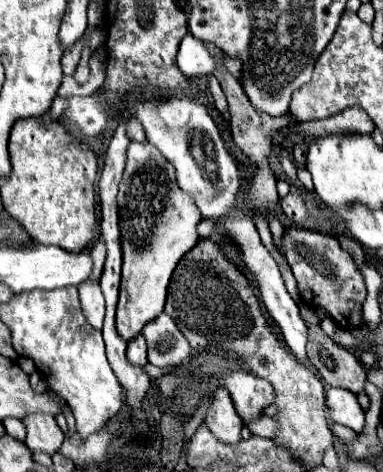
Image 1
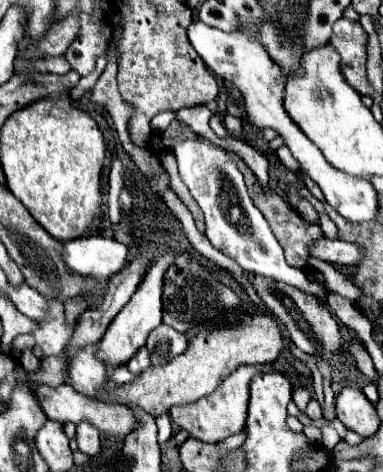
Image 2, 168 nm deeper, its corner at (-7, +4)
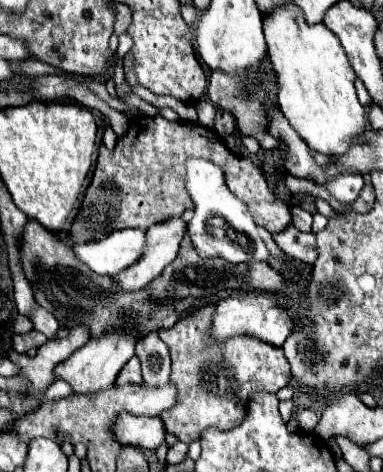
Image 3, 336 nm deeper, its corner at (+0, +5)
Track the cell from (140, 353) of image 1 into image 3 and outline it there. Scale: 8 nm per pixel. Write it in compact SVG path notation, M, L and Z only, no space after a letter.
M132 356L124 368L120 370L118 378L116 378L116 386L124 386L124 384L142 384L142 374L140 374L140 360L136 356Z

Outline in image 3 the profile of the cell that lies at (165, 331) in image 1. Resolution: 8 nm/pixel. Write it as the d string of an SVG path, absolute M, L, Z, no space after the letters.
M156 332L136 342L136 356L142 362L142 376L144 376L146 386L166 386L168 384L170 354L168 354L168 346L160 342Z

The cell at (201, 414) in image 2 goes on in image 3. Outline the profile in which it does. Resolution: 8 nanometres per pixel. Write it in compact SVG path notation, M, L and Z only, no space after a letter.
M204 304L180 318L172 328L158 330L160 340L170 348L170 384L178 390L176 404L164 410L160 418L166 430L186 444L198 440L208 426L216 426L218 430L236 428L244 420L248 400L258 388L278 392L290 382L290 366L282 348L244 334L232 336L226 342L210 340L208 330L212 328L214 310L216 304Z

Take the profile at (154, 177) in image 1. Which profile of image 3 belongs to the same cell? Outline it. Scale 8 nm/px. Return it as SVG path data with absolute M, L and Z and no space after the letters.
M122 328L110 330L100 338L88 340L88 344L76 350L68 358L68 362L60 362L54 368L54 376L60 380L66 380L74 394L98 394L100 390L108 390L114 386L118 372L134 356L134 344L136 344L136 338L130 338L126 330Z

